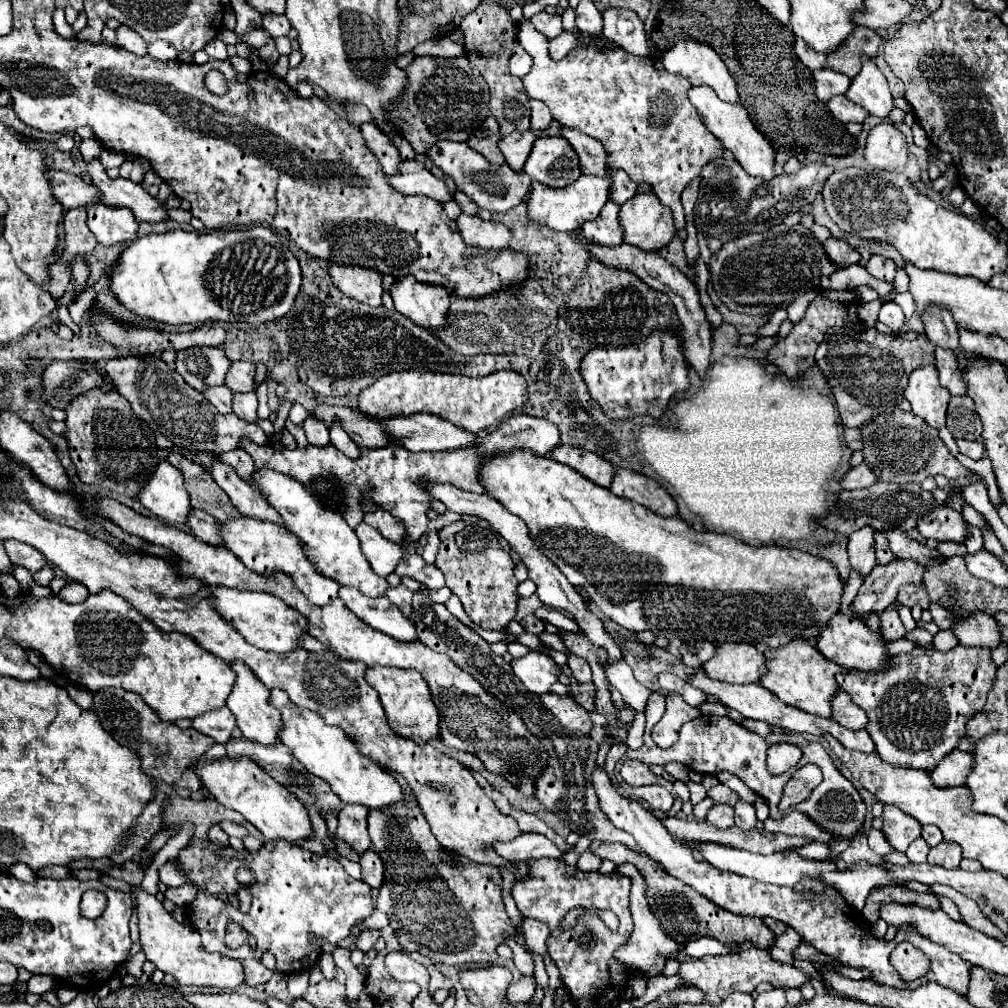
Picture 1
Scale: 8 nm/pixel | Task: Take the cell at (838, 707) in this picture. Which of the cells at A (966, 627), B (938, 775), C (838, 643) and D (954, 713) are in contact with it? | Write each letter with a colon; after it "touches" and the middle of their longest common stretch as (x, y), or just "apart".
A: apart
B: apart
C: apart
D: touches (856, 705)

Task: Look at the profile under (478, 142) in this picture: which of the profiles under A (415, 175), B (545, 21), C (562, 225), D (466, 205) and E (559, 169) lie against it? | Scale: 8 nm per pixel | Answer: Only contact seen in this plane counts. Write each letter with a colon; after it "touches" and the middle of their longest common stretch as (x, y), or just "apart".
A: apart
B: apart
C: apart
D: apart
E: apart

